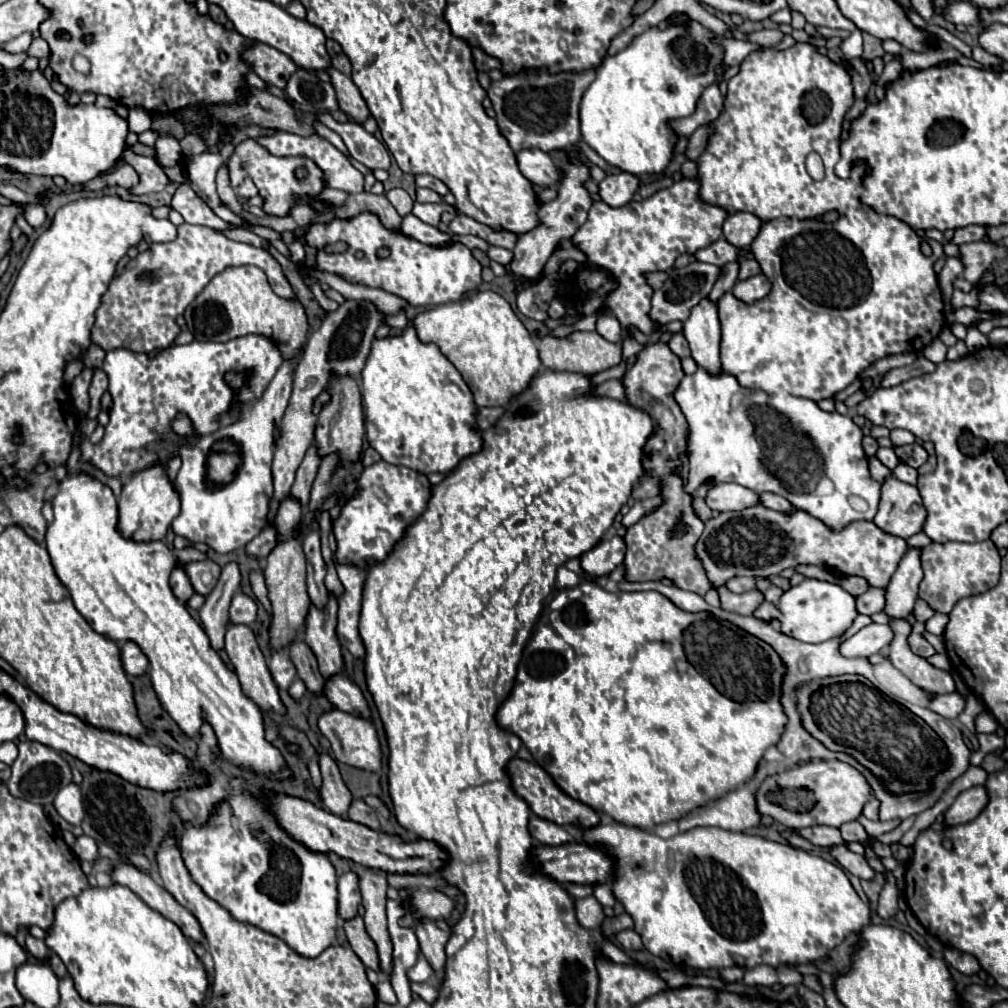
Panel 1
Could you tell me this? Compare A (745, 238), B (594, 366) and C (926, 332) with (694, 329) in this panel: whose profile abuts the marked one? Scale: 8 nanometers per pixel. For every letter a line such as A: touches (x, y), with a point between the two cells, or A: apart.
A: apart
B: apart
C: touches (720, 335)

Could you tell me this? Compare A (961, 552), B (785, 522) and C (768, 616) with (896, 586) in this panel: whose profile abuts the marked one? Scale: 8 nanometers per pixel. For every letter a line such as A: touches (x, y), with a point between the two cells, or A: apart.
A: touches (922, 572)
B: touches (897, 566)
C: apart

